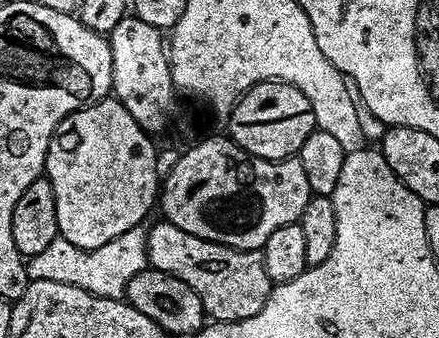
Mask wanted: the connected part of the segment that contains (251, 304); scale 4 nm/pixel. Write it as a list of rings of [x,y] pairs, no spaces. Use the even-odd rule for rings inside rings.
[[[161,223],[154,229],[151,227],[146,237],[149,267],[172,274],[172,278],[180,278],[180,282],[188,282],[188,286],[196,290],[202,309],[211,321],[243,320],[252,318],[261,310],[272,287],[268,270],[264,270],[261,251],[249,252],[243,248],[217,244],[196,238],[196,234],[188,234],[175,224]]]

